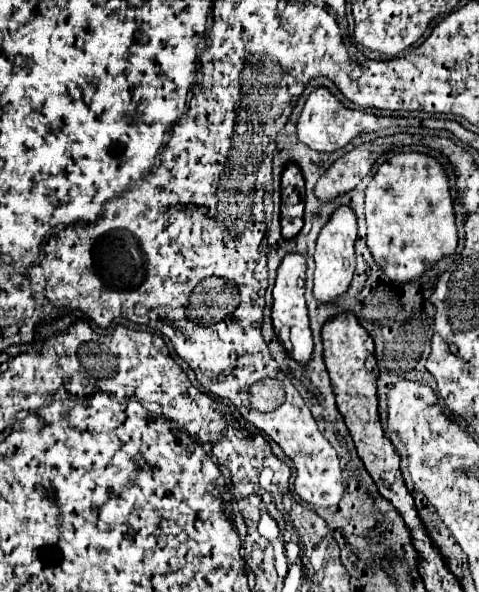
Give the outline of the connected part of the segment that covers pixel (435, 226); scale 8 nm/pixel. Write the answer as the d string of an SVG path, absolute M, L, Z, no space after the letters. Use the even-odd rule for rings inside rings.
M416 151L396 153L388 161L384 161L366 187L366 225L368 249L392 281L414 281L440 257L452 255L458 245L458 225L454 199L450 193L450 179L446 175L444 165L430 155Z

